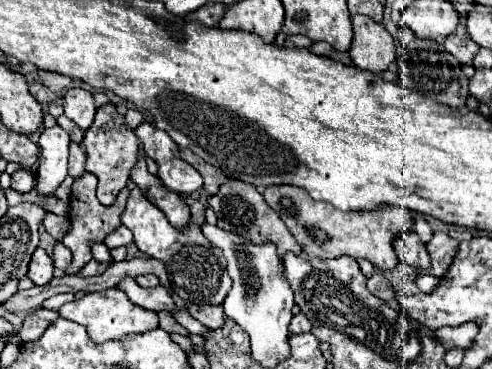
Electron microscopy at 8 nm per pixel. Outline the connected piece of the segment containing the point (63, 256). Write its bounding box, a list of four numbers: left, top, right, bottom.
[54,242,72,270]

